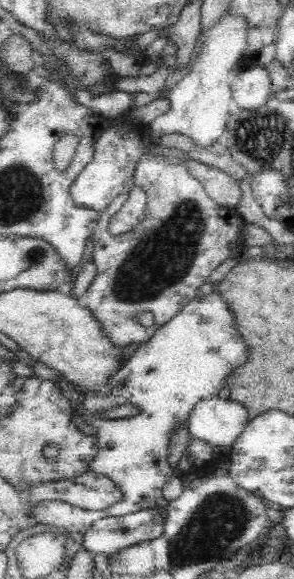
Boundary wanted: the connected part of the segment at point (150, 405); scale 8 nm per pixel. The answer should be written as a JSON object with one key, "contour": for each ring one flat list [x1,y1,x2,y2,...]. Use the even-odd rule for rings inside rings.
{"contour":[[215,296,195,297,187,306,183,306,173,320,155,330,155,336,143,342,137,350,108,379,108,393,103,396,99,391,87,391,84,394,82,421,97,430,99,452,89,470,107,476,119,489,121,498,113,506,101,511,83,511,61,500,41,500,27,510,27,517,35,525,57,526,60,530,79,531,83,534,95,521,106,517,121,517,134,514,139,510,157,508,157,498,162,498,162,489,169,478,175,475,168,460,169,431,175,425,186,426,188,414,199,399,215,397,223,388,224,378,229,371,237,368,246,357,246,346,236,333,229,318,230,310,222,298],[131,403,139,408,139,414,119,419,103,419,99,412,109,410,121,404]]}

